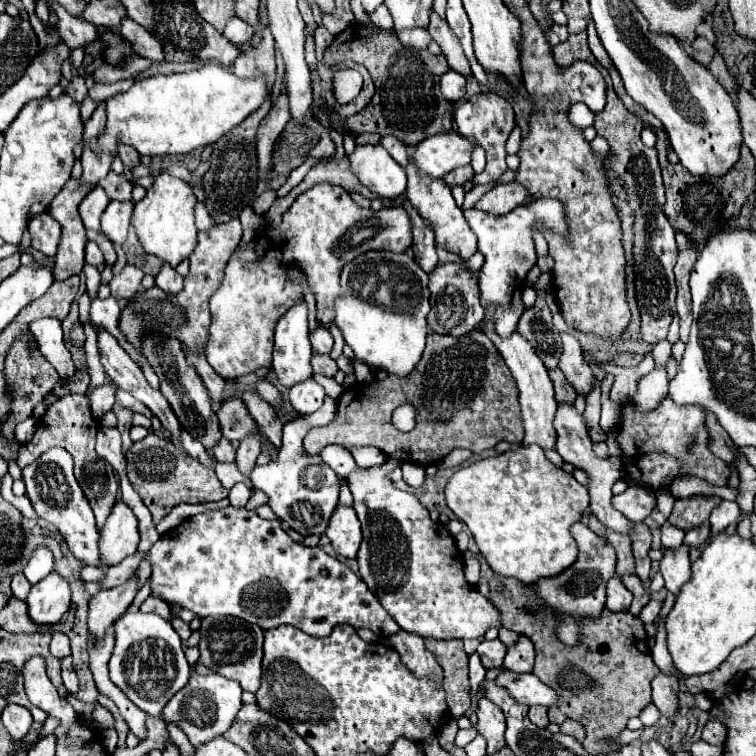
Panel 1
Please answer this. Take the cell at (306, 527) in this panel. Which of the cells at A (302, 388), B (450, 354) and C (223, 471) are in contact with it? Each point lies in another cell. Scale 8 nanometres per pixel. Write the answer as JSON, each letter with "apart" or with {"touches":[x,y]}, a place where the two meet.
{"A":{"touches":[319,408]},"B":{"touches":[318,426]},"C":{"touches":[250,481]}}

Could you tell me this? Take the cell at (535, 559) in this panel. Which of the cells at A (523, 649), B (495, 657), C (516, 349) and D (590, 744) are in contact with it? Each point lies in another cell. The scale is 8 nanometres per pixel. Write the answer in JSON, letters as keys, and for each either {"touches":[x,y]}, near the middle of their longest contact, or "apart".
{"A":"apart","B":"apart","C":{"touches":[533,443]},"D":{"touches":[503,574]}}

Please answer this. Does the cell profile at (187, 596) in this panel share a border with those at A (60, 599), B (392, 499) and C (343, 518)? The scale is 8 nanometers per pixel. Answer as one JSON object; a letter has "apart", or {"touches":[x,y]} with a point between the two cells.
{"A":"apart","B":{"touches":[380,603]},"C":{"touches":[337,555]}}

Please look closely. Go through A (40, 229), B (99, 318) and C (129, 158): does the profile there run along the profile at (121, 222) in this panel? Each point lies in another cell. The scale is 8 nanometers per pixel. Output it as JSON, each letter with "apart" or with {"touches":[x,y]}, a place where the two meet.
{"A":"apart","B":"apart","C":"apart"}

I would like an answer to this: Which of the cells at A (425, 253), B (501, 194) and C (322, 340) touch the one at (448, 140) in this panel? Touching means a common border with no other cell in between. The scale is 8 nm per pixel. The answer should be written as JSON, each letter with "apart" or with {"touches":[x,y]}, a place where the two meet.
{"A":"apart","B":"apart","C":"apart"}

